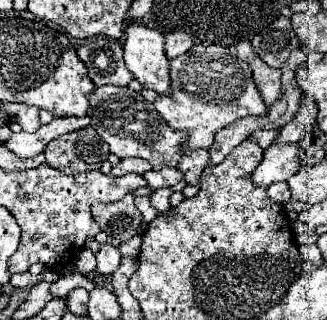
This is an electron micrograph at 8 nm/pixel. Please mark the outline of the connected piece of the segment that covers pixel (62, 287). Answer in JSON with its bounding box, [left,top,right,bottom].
[50,274,92,296]

